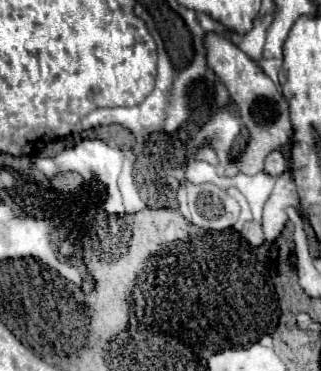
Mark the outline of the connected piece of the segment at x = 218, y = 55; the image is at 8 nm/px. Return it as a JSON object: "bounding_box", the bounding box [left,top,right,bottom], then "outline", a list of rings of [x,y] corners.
{"bounding_box":[203,33,293,175],"outline":[[[207,33],[203,45],[205,45],[205,53],[207,53],[207,65],[225,83],[231,99],[239,107],[239,113],[241,113],[241,119],[243,119],[245,127],[251,133],[251,141],[249,141],[247,149],[243,151],[237,167],[245,175],[257,175],[257,173],[263,171],[265,157],[271,151],[275,151],[277,147],[283,147],[291,141],[293,129],[291,129],[291,123],[289,123],[287,103],[285,103],[283,95],[277,91],[277,87],[273,85],[273,81],[237,45],[223,39],[221,35],[217,37],[217,33]]]}

